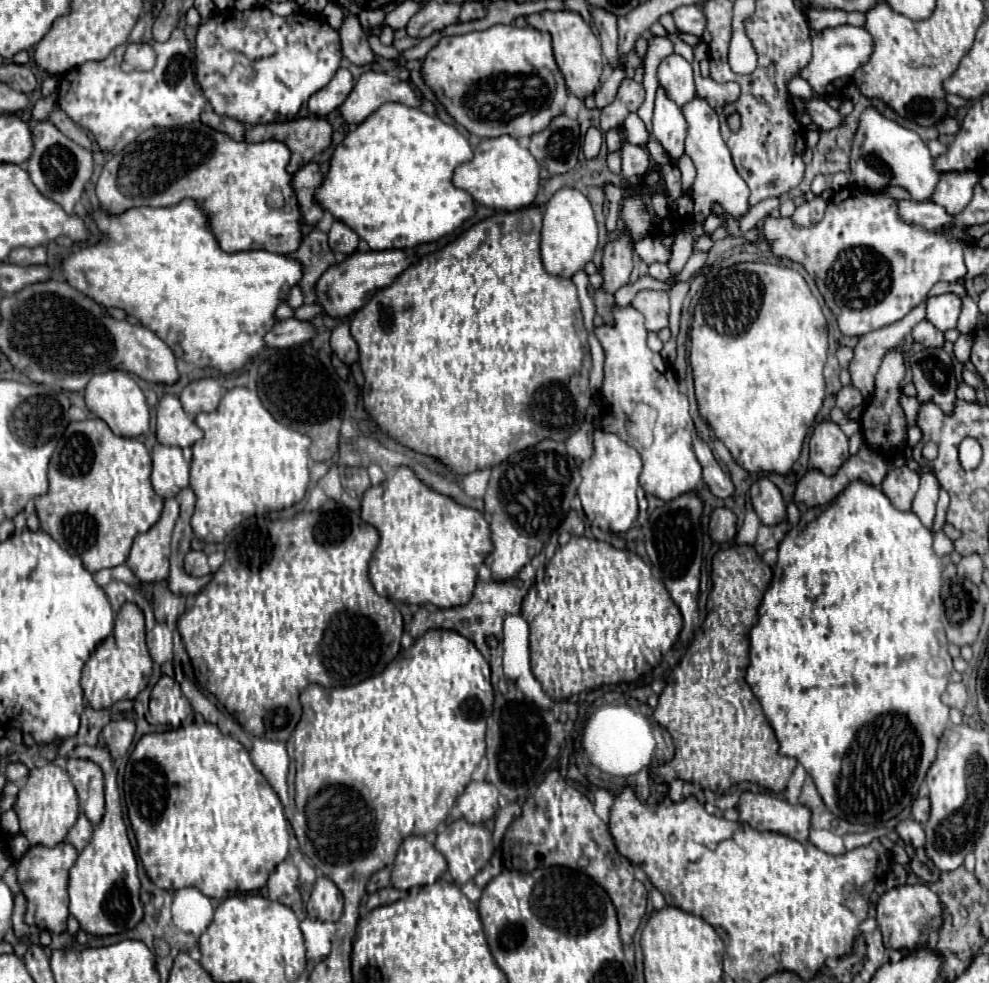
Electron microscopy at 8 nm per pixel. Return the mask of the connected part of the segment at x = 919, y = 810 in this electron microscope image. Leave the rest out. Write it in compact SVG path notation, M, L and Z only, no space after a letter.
M923 796L923 798L917 798L913 802L913 818L921 824L927 822L927 818L929 818L929 798Z

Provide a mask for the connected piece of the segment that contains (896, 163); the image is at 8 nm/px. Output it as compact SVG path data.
M869 106L859 116L859 126L851 146L851 174L849 182L859 188L879 190L883 186L901 186L911 198L927 200L935 190L939 172L933 170L933 156L925 142L913 130L885 118L875 106Z

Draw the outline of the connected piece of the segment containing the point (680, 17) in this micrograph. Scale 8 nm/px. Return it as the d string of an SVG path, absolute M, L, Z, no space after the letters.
M679 6L673 12L673 20L675 20L675 26L679 32L695 34L695 36L703 34L705 18L703 18L701 8L697 8L697 6Z

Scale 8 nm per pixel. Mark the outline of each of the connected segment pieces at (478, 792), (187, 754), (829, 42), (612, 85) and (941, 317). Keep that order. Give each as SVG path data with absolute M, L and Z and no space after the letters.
M469 782L457 796L457 808L471 824L483 824L499 810L499 790L491 782Z
M193 722L177 730L145 734L127 762L123 790L145 872L163 890L195 886L217 900L233 892L259 890L273 868L287 858L289 830L277 794L253 764L249 750L225 736L217 724Z
M843 24L843 26L837 26L837 28L825 28L821 32L813 30L811 32L811 38L813 38L813 58L811 62L799 72L799 76L803 80L809 82L809 86L823 96L827 96L829 92L829 84L833 84L837 80L839 84L839 90L843 90L845 86L849 86L851 82L851 76L853 72L863 64L867 62L871 50L873 50L873 42L871 42L871 36L867 34L867 30L863 28L855 28L855 26L849 26L849 24Z
M611 70L609 74L605 74L599 90L597 90L595 96L593 96L595 108L601 110L601 108L609 106L609 104L615 100L615 94L617 94L623 78L625 78L625 70Z
M941 294L927 298L927 320L941 332L955 328L961 312L961 298L955 294Z

